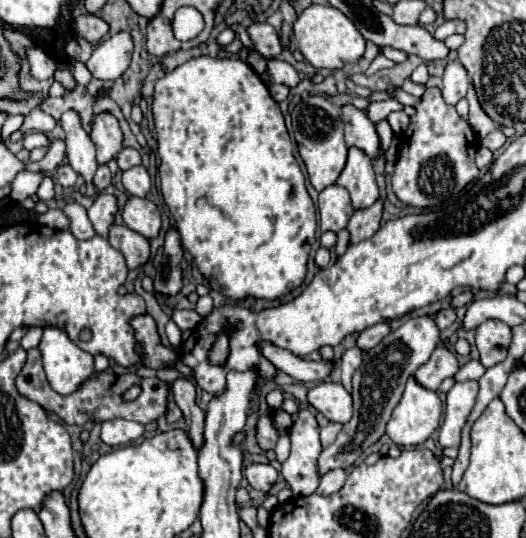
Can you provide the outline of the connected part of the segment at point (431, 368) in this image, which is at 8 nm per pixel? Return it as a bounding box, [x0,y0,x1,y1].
[415,346,459,392]

